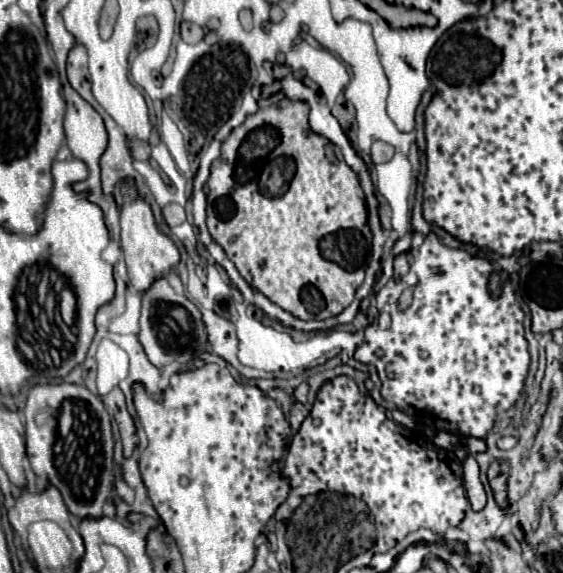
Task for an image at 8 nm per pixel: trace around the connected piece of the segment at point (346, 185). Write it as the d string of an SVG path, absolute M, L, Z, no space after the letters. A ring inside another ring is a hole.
M283 98L281 104L277 106L259 108L229 134L229 138L221 146L221 156L211 164L211 176L205 184L207 226L213 240L225 250L225 254L235 262L239 274L253 288L257 288L269 300L273 300L283 310L291 312L301 320L325 320L341 314L355 298L355 290L363 282L367 262L371 258L373 234L367 222L367 206L357 174L353 172L351 166L347 166L337 146L333 146L337 162L329 162L325 154L327 146L325 138L309 130L307 116L309 116L307 102ZM263 124L271 124L281 132L281 144L275 148L275 156L289 156L295 160L297 166L291 186L279 198L265 198L267 194L259 192L257 186L253 184L243 186L233 180L233 166L237 160L239 144L251 130ZM233 236L237 236L235 242L231 242Z

